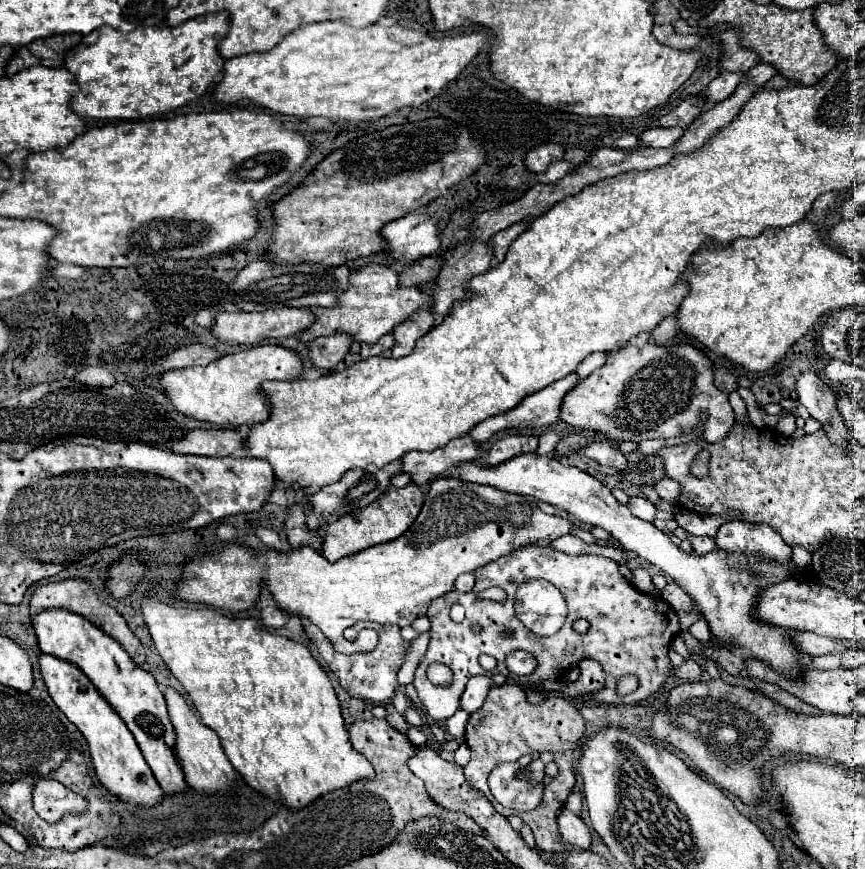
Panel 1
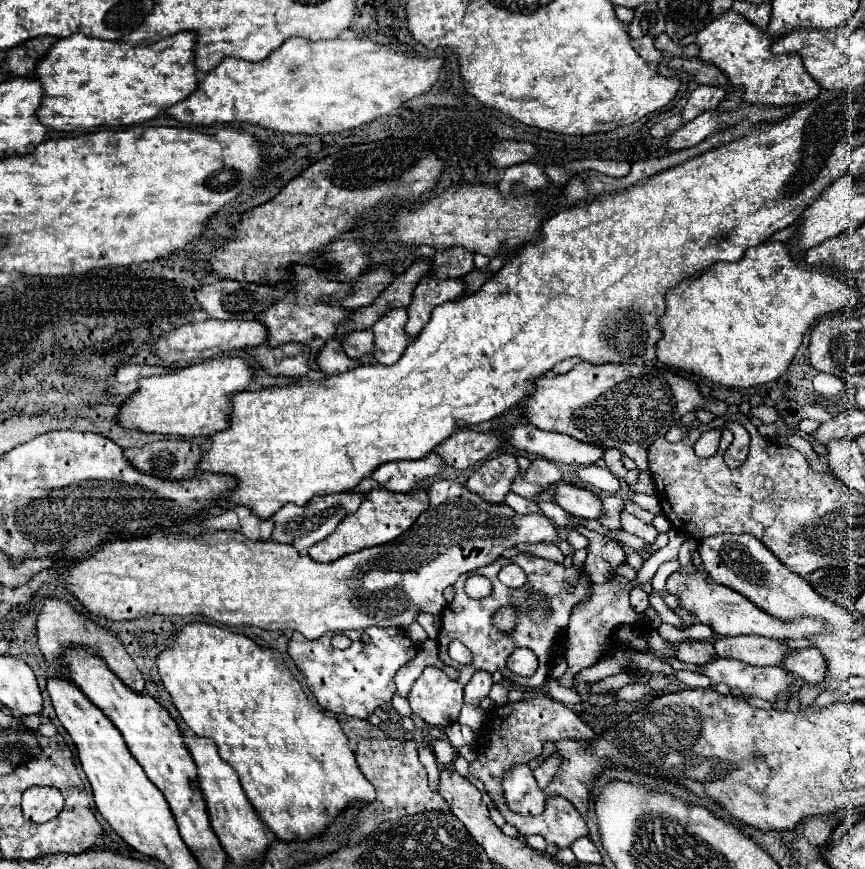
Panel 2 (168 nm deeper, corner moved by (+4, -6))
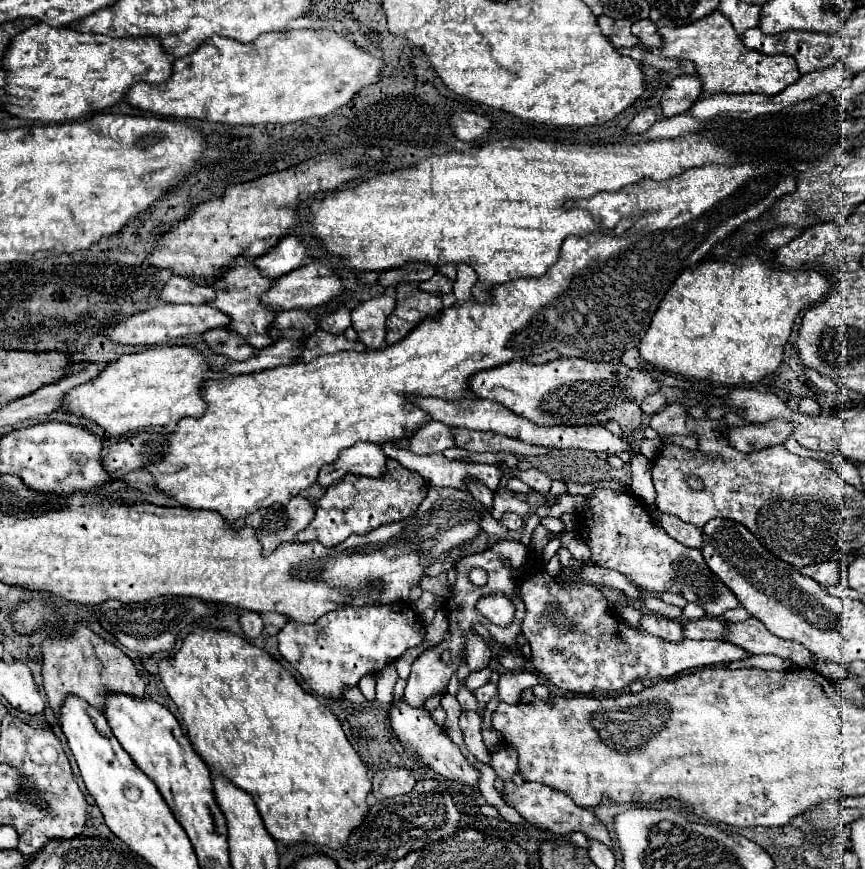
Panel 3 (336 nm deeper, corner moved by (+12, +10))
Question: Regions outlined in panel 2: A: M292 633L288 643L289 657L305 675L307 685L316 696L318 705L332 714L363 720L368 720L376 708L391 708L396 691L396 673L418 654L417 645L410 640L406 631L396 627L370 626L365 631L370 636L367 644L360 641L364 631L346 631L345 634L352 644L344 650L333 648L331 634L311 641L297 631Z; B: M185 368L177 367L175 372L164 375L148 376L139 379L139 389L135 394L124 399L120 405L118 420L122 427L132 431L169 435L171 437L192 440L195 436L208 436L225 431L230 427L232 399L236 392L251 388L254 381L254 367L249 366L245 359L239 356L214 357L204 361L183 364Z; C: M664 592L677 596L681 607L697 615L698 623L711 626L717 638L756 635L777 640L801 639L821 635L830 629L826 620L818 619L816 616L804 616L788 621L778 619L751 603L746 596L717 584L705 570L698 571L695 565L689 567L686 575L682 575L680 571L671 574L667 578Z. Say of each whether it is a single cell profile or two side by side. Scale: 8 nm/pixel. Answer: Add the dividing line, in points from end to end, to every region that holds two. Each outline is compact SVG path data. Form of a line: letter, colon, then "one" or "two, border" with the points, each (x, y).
A: one
B: one
C: one

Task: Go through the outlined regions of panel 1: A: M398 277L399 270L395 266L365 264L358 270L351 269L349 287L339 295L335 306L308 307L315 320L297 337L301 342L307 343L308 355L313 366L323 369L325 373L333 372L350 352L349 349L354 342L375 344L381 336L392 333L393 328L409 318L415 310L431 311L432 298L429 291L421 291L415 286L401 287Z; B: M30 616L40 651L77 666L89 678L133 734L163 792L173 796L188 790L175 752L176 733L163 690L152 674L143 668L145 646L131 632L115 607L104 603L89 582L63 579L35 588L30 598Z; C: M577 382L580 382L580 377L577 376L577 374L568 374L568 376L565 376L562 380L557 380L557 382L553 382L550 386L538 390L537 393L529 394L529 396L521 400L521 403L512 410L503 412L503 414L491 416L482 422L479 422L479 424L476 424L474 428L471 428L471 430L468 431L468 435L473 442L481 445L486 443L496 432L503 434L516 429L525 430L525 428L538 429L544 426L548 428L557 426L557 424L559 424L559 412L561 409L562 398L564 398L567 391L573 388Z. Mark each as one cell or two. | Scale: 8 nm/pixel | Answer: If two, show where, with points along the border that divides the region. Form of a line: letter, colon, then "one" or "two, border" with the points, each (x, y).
A: two, border (354, 341), (344, 333), (335, 332), (315, 337), (307, 343)
B: two, border (32, 617), (51, 608), (77, 613), (107, 633), (132, 661), (142, 667)
C: one

